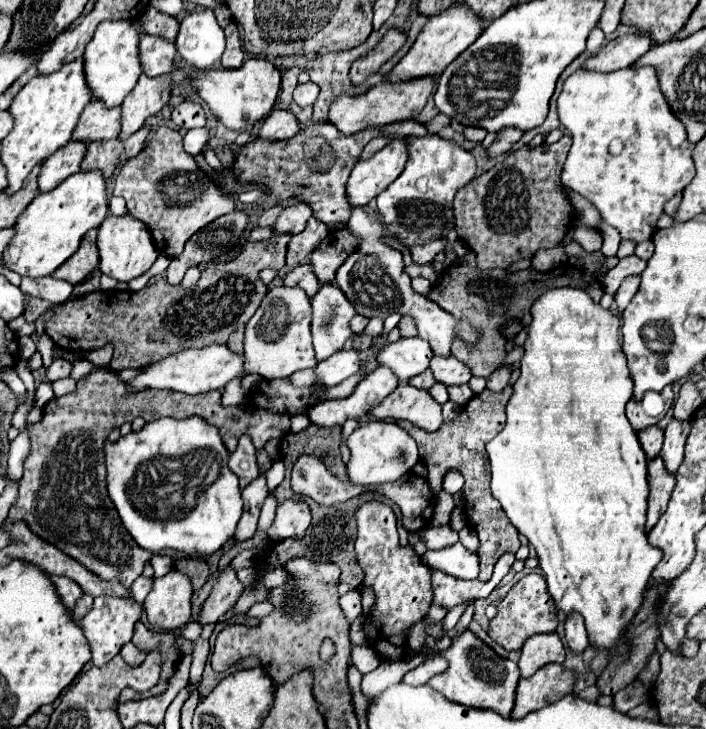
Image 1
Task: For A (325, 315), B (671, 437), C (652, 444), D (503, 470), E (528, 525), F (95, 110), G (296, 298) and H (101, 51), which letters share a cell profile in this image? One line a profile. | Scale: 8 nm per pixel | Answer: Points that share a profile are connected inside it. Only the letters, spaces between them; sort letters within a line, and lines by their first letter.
A
B
C
D E
F
G
H

